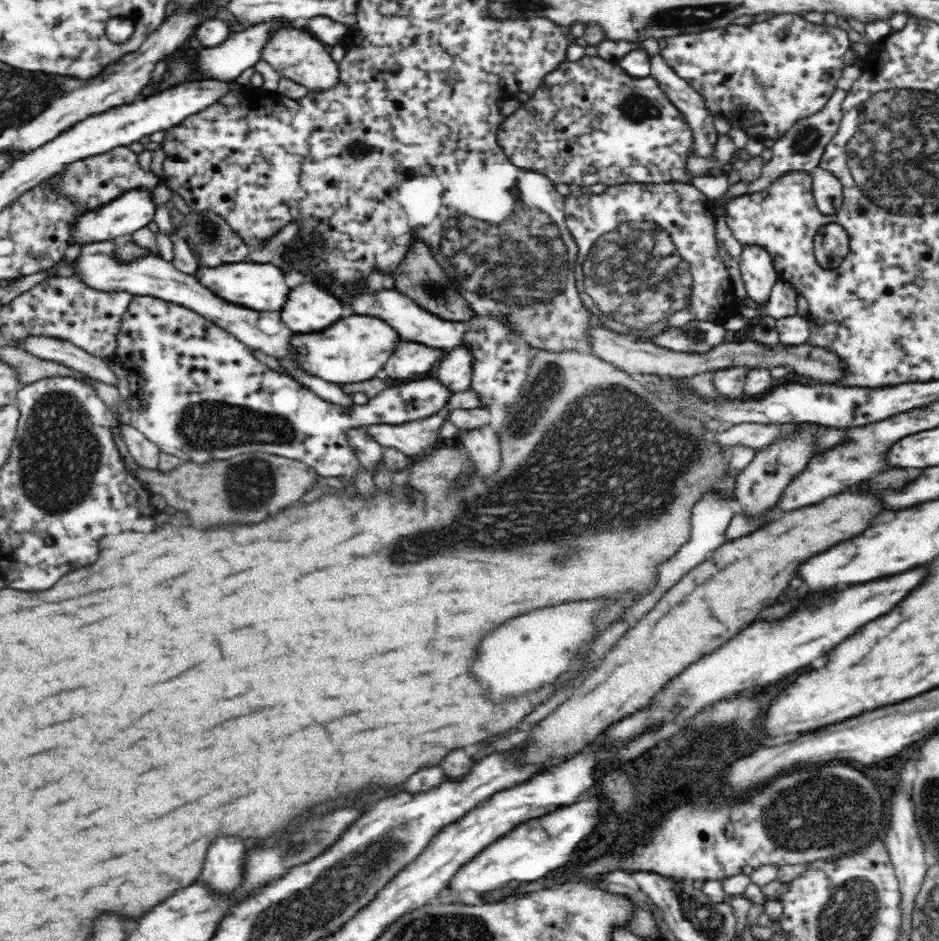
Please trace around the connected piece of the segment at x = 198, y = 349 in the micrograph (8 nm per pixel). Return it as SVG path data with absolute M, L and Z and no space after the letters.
M133 295L126 312L121 316L121 327L117 334L117 347L115 348L115 356L118 356L122 368L126 370L126 376L130 387L129 407L131 410L131 425L136 427L138 431L146 435L150 440L158 445L159 451L172 453L181 458L182 461L194 461L196 463L203 463L210 459L227 459L237 454L244 454L247 452L264 451L270 454L277 454L286 456L292 459L300 459L304 463L308 463L314 467L323 477L334 479L337 476L342 476L348 482L354 482L363 466L354 451L354 447L348 441L348 430L350 428L358 428L358 426L370 426L375 424L402 424L414 419L421 419L435 412L438 412L448 402L451 397L451 391L445 386L442 386L435 377L422 378L416 382L410 382L404 386L391 386L383 390L369 399L366 404L354 404L350 410L344 410L336 404L322 400L318 395L315 395L311 390L308 390L304 385L298 384L292 377L286 374L280 374L276 370L270 369L268 366L262 364L260 360L252 354L252 347L244 345L240 340L237 340L231 332L228 332L221 325L217 325L213 320L194 312L193 309L186 308L182 305L171 303L167 300L162 300L155 296L140 296Z

